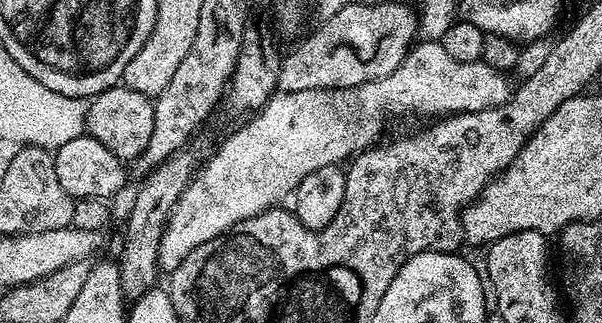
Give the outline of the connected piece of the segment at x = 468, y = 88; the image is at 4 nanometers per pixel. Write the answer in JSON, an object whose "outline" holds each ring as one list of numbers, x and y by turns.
{"outline":[[418,41,410,50,409,54,399,64,399,68,395,68,395,72,391,72,386,78,381,78,378,82,364,82,363,85,356,88,338,88,336,90,308,90,307,92,291,92,290,94,282,94,277,92,272,98,262,106,262,108,252,115,250,122,246,126,241,126,225,143,221,146,221,151,206,164,205,167,198,169,194,173,189,182,189,186,178,198,178,202,174,204,172,214,169,216,168,222,165,223,165,231,162,234,161,247,158,248,158,263,160,269,165,272,172,272,175,268,179,268,179,264,183,264,183,260,187,260,187,256,191,256,191,252,195,252,195,248,199,248,199,244,207,244,207,240,215,240,215,236,226,234,235,224,239,224,243,220,247,220,251,216,259,216,265,210,271,210,282,205,281,202,290,197,297,185,303,180,303,176,311,176,311,172,315,172,315,168,327,168,334,164,344,163,346,160,352,159,358,152,366,149,370,144,376,143,377,138,381,134,381,129,385,126,385,121,392,114,437,114,433,116,448,116,451,114,463,114,465,112,483,112,489,110,492,106,498,106,506,102,511,93,511,85,506,75,494,66,482,60,475,62,464,62,459,60,457,55,449,54,447,48,440,41]]}

